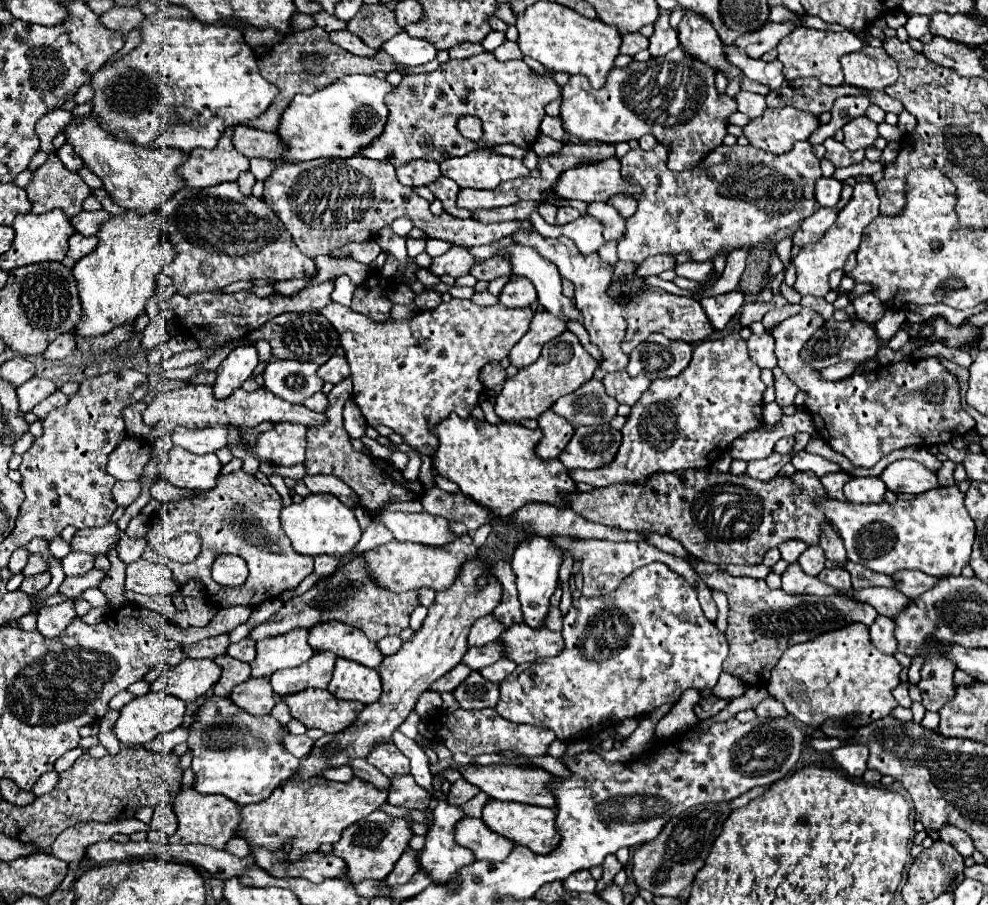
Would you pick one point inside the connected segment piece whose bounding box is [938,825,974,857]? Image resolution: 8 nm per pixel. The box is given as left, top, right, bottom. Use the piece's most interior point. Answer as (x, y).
(956, 837)

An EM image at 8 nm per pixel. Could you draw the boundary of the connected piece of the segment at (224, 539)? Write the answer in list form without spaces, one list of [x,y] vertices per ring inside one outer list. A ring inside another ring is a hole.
[[[244,471],[220,475],[216,487],[206,493],[200,493],[200,497],[168,503],[166,511],[152,521],[152,527],[146,535],[148,543],[152,545],[152,543],[168,543],[182,533],[196,533],[202,539],[202,549],[198,557],[192,563],[182,565],[158,551],[152,551],[150,547],[142,553],[142,559],[168,567],[174,575],[174,581],[180,587],[186,585],[190,579],[200,581],[206,587],[208,599],[218,607],[230,605],[256,607],[266,599],[278,597],[284,589],[298,587],[298,583],[304,581],[314,569],[312,557],[304,557],[292,549],[288,537],[280,527],[278,519],[280,511],[282,511],[280,495],[272,485],[262,485],[254,475],[248,475]],[[220,553],[234,553],[246,561],[250,575],[244,585],[222,587],[216,581],[212,581],[210,565],[214,557]]]

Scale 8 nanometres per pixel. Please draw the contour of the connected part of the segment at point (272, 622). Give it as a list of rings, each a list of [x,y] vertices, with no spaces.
[[[364,553],[352,557],[352,561],[348,561],[342,569],[320,579],[304,595],[292,597],[288,603],[284,603],[268,621],[254,627],[248,637],[254,641],[260,641],[266,637],[284,635],[296,627],[312,629],[314,625],[324,621],[340,621],[340,623],[358,627],[366,633],[370,641],[380,641],[382,637],[388,637],[388,635],[400,635],[408,627],[410,613],[420,605],[418,591],[410,589],[404,593],[394,593],[390,589],[384,589],[372,579],[366,565],[368,563],[364,559]]]

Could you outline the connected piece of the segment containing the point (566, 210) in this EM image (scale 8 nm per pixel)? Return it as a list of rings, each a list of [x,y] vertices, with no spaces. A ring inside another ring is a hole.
[[[566,205],[566,207],[560,207],[560,209],[558,209],[558,219],[556,219],[556,223],[568,223],[568,221],[574,221],[574,219],[578,219],[578,217],[580,217],[580,211],[574,209],[574,207],[570,207],[570,205]]]

